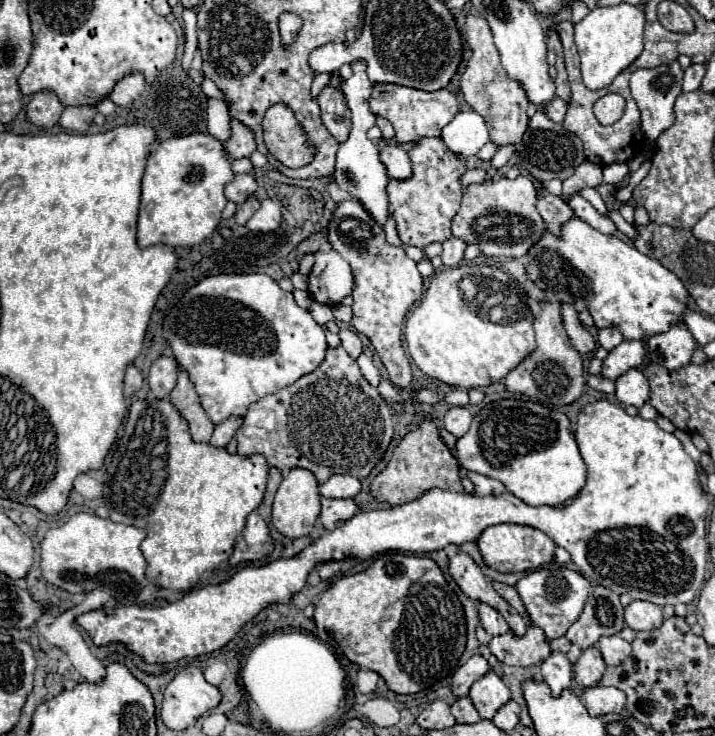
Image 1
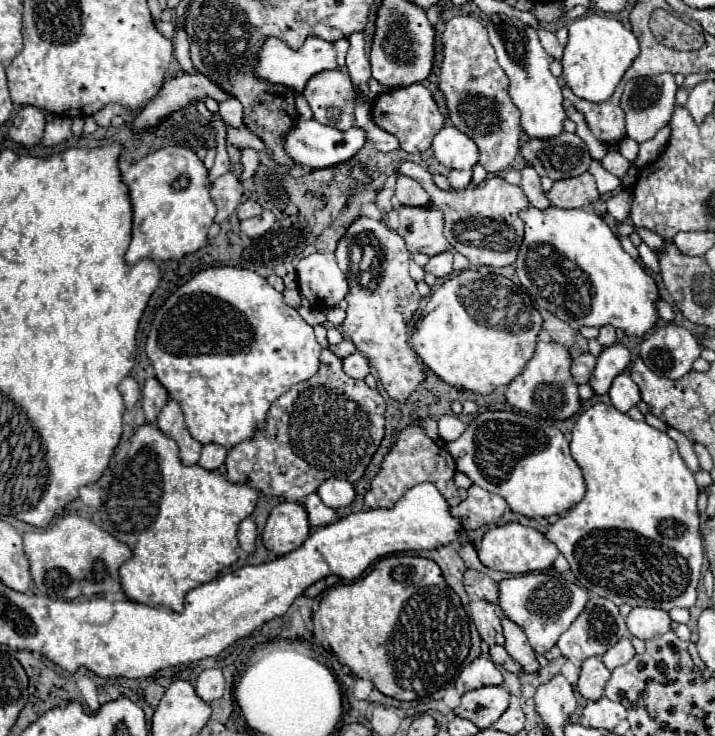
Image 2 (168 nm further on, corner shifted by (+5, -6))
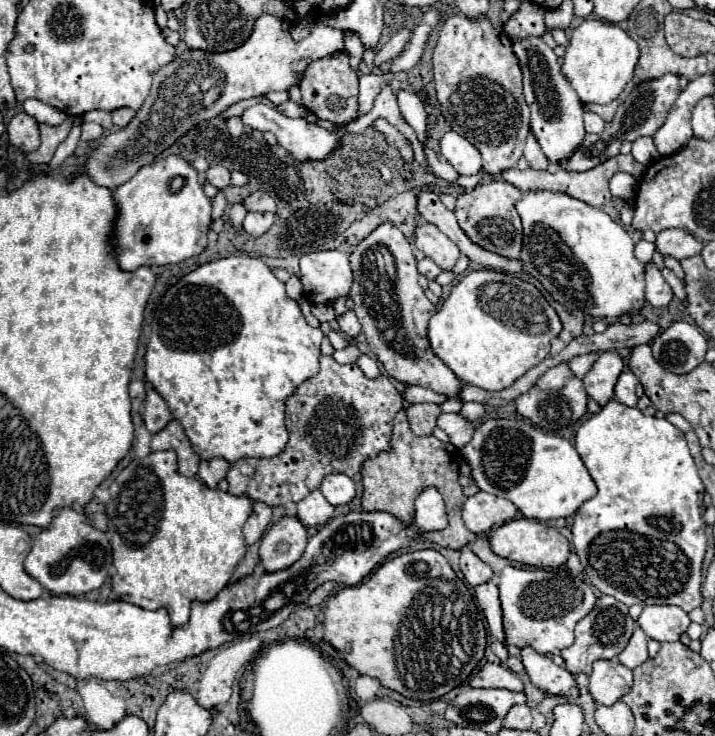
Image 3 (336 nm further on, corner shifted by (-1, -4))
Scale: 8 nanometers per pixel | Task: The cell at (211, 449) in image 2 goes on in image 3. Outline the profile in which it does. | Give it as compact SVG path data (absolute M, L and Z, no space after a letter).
M210 458L210 460L202 460L200 462L200 472L198 472L198 478L210 486L210 488L216 488L216 484L226 476L230 464L224 460L224 458Z

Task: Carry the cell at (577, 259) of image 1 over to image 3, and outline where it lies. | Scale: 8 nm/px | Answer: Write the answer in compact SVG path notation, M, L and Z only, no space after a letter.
M526 192L518 202L516 210L524 226L522 262L530 276L534 276L542 288L560 304L566 304L568 312L582 312L592 318L618 318L622 314L640 312L644 308L644 264L634 256L634 242L628 232L616 224L600 208L588 206L568 194L552 192Z

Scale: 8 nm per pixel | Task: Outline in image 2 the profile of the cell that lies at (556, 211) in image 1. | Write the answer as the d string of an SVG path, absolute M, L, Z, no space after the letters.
M526 164L526 166L522 168L520 188L524 190L524 194L528 196L528 200L530 200L532 206L536 206L536 208L548 208L548 206L552 206L550 200L546 200L546 196L544 196L544 190L542 190L542 186L540 186L540 176L538 176L538 172L534 170L534 166Z

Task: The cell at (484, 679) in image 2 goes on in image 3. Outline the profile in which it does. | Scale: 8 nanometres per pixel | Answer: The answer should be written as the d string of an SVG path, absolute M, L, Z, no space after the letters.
M486 662L476 674L472 674L470 686L472 688L508 688L508 690L522 692L520 678L498 662Z

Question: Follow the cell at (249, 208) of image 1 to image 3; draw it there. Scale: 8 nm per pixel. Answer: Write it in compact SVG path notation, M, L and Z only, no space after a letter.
M254 192L244 200L244 208L250 212L276 212L276 202L266 192Z

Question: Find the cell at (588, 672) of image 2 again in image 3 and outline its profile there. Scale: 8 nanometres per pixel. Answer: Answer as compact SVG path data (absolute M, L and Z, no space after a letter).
M616 658L596 660L592 664L588 690L598 704L612 706L632 686L632 670L622 666Z

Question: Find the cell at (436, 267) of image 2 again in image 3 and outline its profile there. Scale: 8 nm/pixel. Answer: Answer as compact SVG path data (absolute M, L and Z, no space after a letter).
M424 258L418 262L418 272L424 274L428 280L436 280L436 276L442 272L440 266L436 266L436 262L432 262L430 258Z

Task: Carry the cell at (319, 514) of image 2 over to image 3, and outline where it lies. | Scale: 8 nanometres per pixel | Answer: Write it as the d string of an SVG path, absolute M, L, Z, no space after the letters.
M314 490L298 502L296 516L304 526L324 526L334 516L334 506L322 496L320 490Z

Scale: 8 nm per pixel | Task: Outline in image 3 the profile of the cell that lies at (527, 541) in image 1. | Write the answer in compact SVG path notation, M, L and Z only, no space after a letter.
M516 518L498 526L490 536L490 548L500 558L536 568L558 568L568 560L570 554L568 540L556 528L528 518Z

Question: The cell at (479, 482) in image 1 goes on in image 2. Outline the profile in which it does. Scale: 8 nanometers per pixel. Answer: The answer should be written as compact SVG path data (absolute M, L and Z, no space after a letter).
M472 484L468 488L468 498L462 500L458 506L450 508L450 514L462 522L464 530L478 530L486 524L498 522L508 504L502 496L486 492L484 488Z

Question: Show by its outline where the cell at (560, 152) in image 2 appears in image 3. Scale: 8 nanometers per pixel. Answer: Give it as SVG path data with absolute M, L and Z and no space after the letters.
M664 74L660 78L644 80L644 82L636 84L634 90L630 92L630 96L626 98L626 102L620 104L614 120L606 124L606 130L600 136L586 134L584 142L580 144L580 150L576 150L576 154L572 154L572 158L564 158L564 162L558 162L558 166L564 170L572 170L572 172L584 172L584 170L590 170L590 168L606 162L608 158L616 156L622 140L634 142L640 136L652 136L666 122L666 116L678 94L680 94L680 84L678 84L676 74Z

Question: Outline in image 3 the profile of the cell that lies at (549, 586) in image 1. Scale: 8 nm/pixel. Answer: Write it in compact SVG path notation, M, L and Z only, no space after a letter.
M506 566L500 574L498 588L508 644L518 648L530 644L536 652L542 654L560 654L560 650L570 646L574 642L576 622L582 620L596 604L592 586L588 586L584 580L572 578L564 568L526 570Z

